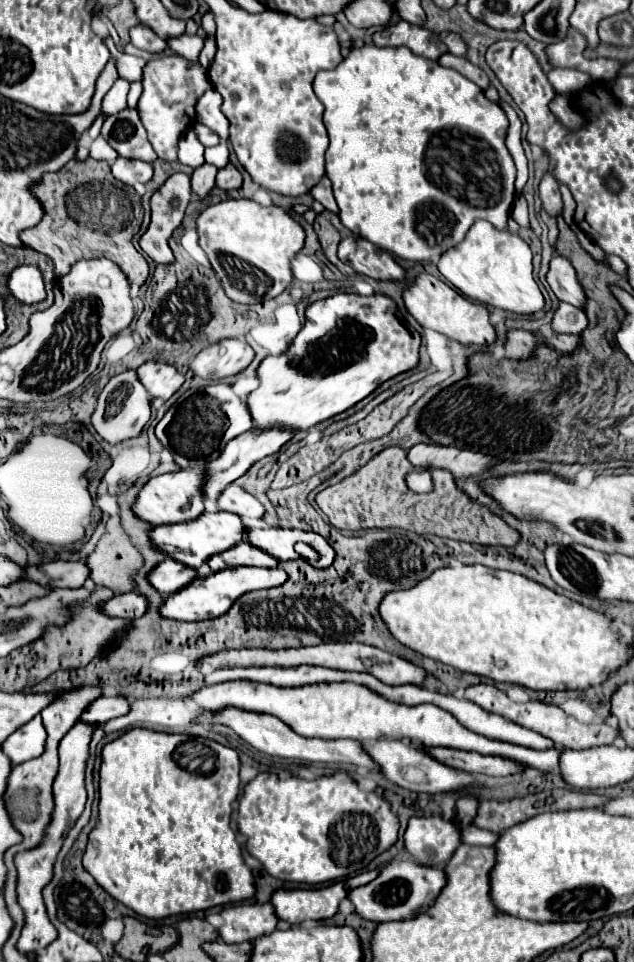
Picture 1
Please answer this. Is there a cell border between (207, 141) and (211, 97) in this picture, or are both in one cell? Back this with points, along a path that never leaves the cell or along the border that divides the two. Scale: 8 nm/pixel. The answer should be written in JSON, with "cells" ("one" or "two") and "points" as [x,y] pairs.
{"cells":"two","points":[[196,121],[203,123],[206,127],[209,127],[214,133],[216,133],[216,135],[218,135],[221,142]]}

